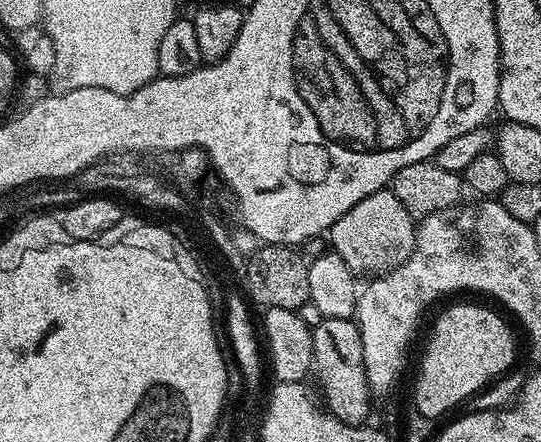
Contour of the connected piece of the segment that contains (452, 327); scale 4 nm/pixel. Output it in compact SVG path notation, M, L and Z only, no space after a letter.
M450 305L434 321L434 330L426 341L426 350L422 353L422 366L418 369L418 378L414 381L413 408L420 415L441 419L449 409L457 407L461 401L483 392L514 361L514 337L506 326L506 321L498 313L485 309L482 305Z

